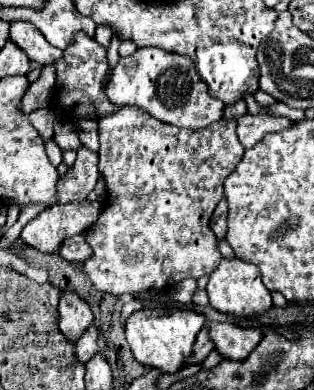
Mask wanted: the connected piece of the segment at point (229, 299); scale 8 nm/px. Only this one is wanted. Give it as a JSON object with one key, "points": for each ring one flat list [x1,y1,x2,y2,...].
{"points":[[222,259,220,267,210,275,208,281,208,297,210,297,210,305,226,315,238,317,238,319,248,319,248,317,258,317,264,311,272,309,272,295,270,291,264,287,262,279,260,279,260,271,256,269,256,265,248,265,244,261,236,261,234,259]]}

